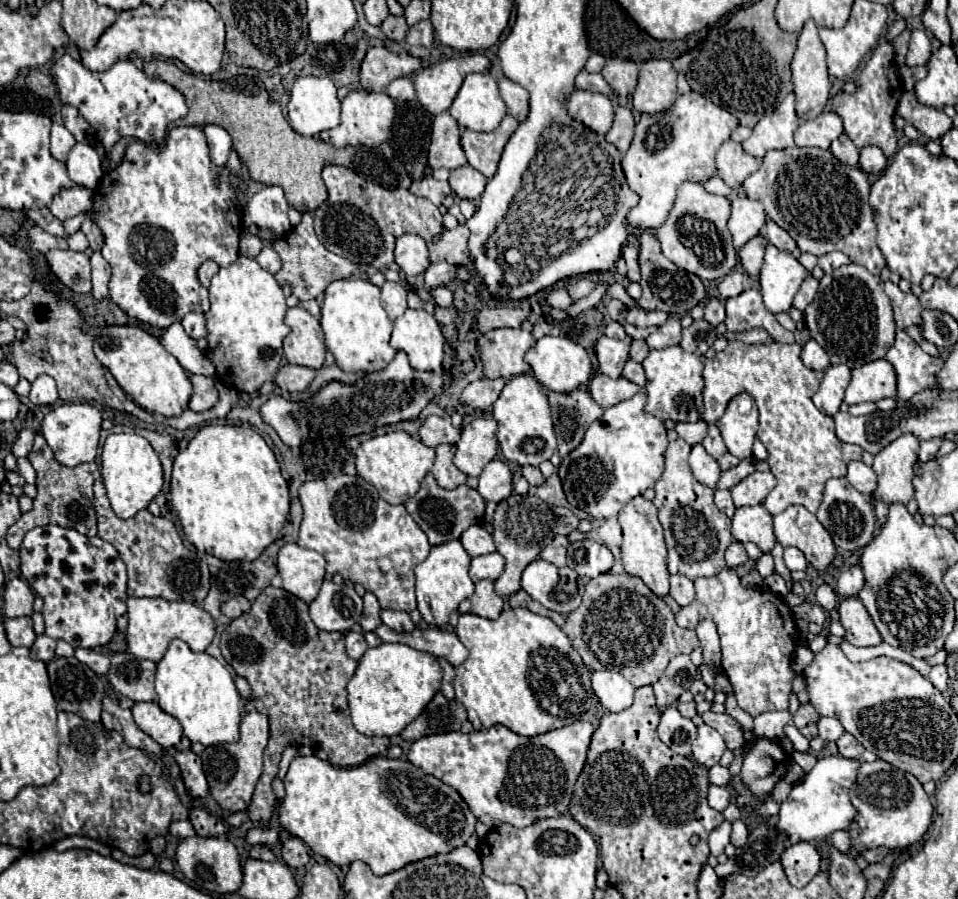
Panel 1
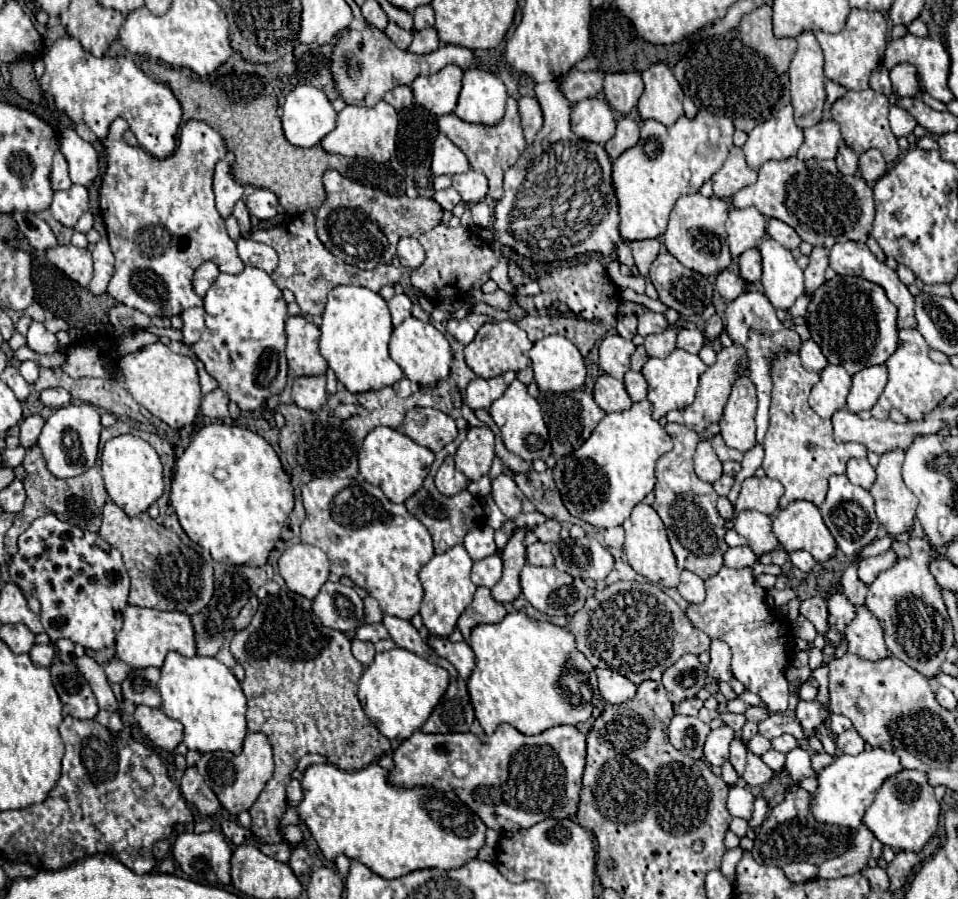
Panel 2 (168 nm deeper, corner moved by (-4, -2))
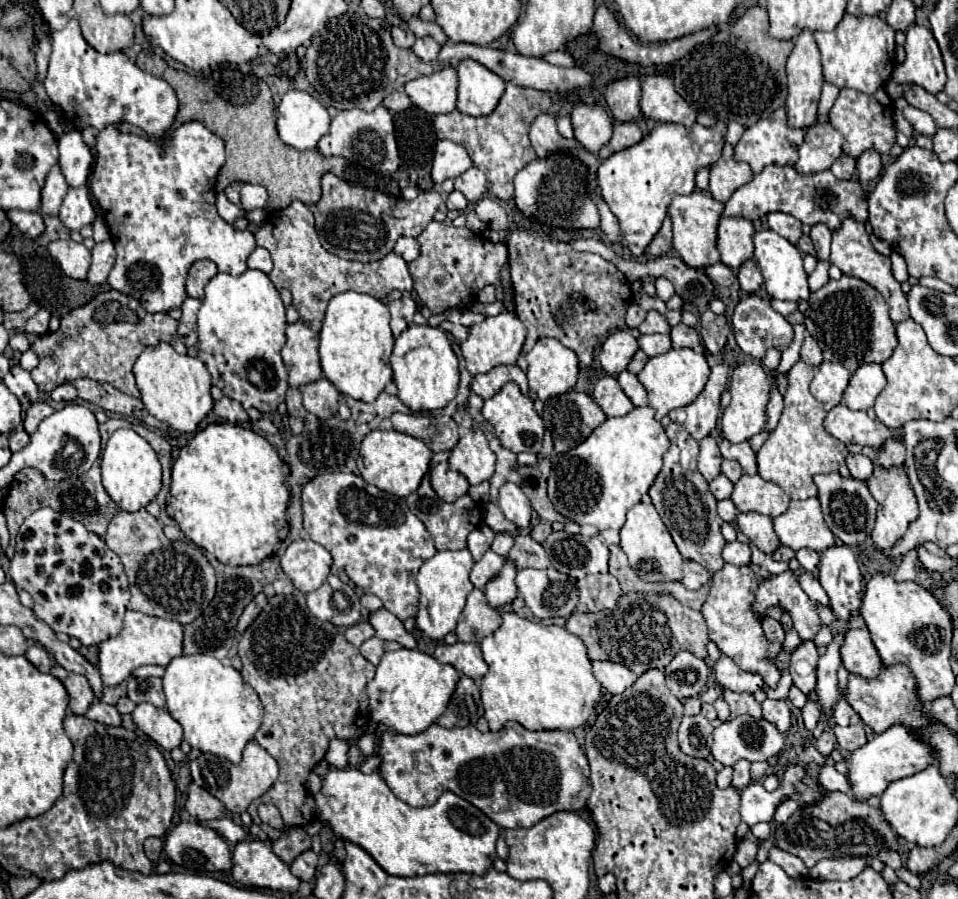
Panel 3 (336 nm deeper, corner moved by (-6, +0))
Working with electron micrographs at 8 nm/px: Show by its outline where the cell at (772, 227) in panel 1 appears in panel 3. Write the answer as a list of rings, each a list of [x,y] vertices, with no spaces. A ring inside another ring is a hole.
[[[781,211],[771,213],[769,215],[769,227],[773,231],[777,231],[781,237],[785,237],[791,245],[797,245],[799,237],[801,237],[801,221],[789,213],[781,213]]]

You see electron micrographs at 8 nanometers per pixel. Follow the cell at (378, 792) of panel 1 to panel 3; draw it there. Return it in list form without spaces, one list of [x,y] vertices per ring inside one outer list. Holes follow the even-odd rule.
[[[333,767],[323,777],[321,793],[317,793],[313,797],[315,797],[315,807],[321,815],[321,819],[331,823],[331,829],[335,831],[335,835],[361,845],[389,875],[399,875],[399,877],[415,877],[415,875],[427,875],[427,873],[483,875],[483,873],[487,873],[487,869],[493,867],[493,861],[497,859],[495,841],[501,833],[501,827],[497,823],[493,823],[481,809],[477,809],[475,805],[457,797],[451,791],[445,791],[437,799],[435,805],[415,809],[393,795],[393,791],[387,787],[387,783],[379,771],[365,775],[357,767],[353,767],[353,769],[335,769]]]

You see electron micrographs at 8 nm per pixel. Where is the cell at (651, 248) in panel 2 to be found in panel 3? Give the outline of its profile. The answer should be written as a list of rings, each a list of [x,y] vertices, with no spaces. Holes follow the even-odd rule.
[[[667,217],[663,221],[663,227],[659,229],[659,233],[655,235],[655,239],[647,247],[647,255],[649,257],[661,257],[661,255],[669,253],[671,251],[671,241],[673,241],[673,235],[671,235],[671,219]]]

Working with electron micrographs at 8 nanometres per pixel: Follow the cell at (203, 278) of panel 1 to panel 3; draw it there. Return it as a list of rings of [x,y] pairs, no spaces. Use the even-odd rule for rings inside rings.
[[[197,261],[191,265],[189,275],[187,275],[187,295],[201,299],[203,297],[203,289],[205,285],[211,281],[211,277],[217,273],[217,265],[213,261]]]

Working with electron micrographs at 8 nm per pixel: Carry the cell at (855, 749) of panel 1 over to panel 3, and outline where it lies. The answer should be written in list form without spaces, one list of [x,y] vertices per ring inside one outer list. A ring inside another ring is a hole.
[[[835,725],[833,731],[835,731],[835,737],[837,737],[841,751],[853,753],[855,749],[859,749],[867,743],[867,731],[863,725],[849,725],[849,727]]]

